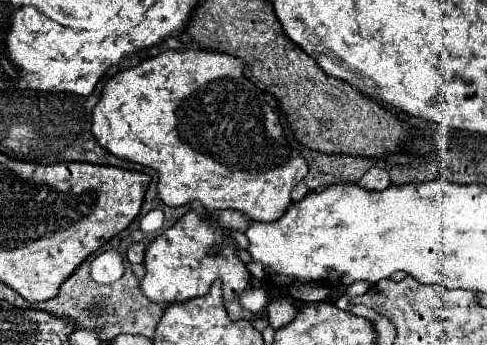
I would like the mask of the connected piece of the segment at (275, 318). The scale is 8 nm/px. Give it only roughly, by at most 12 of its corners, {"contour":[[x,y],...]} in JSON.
{"contour":[[289,295],[273,299],[267,319],[281,329],[295,319],[297,305]]}

